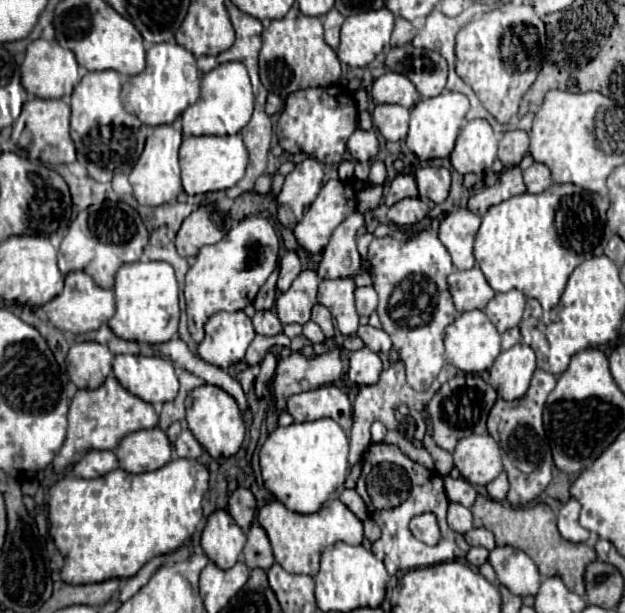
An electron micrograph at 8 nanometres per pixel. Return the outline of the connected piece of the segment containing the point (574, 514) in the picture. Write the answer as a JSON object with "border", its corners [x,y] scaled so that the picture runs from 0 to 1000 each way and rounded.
{"border":[[[912,814],[893,837],[893,866],[902,879],[915,886],[938,886],[944,866],[925,853],[925,837],[928,837],[928,821],[922,814]]]}

